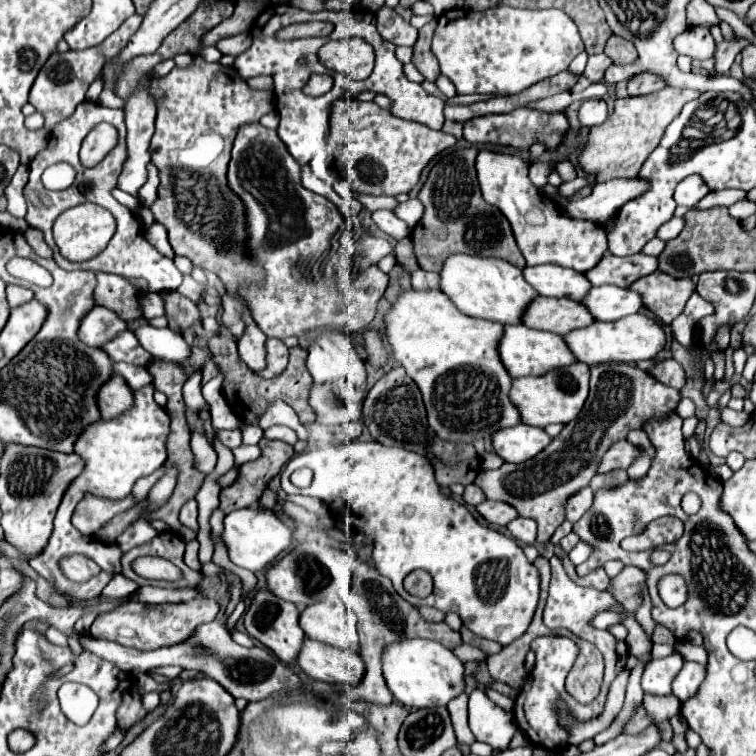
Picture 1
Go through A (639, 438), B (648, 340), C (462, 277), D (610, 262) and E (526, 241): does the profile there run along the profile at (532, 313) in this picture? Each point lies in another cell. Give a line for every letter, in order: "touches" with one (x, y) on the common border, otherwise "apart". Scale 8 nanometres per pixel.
A: apart
B: touches (578, 328)
C: touches (525, 308)
D: apart
E: apart

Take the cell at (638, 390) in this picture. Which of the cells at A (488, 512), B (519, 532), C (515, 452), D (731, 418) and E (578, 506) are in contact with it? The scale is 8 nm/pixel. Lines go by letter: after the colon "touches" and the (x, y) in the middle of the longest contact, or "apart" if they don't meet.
A: touches (506, 503)
B: touches (534, 523)
C: touches (528, 458)
D: apart
E: touches (569, 496)

